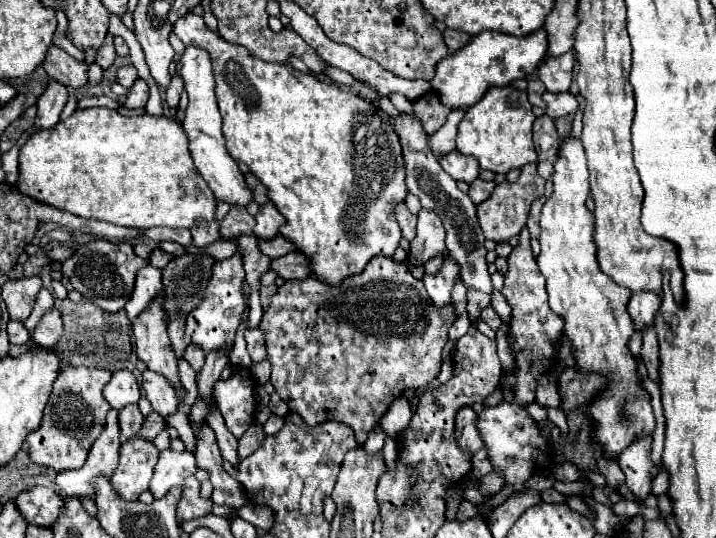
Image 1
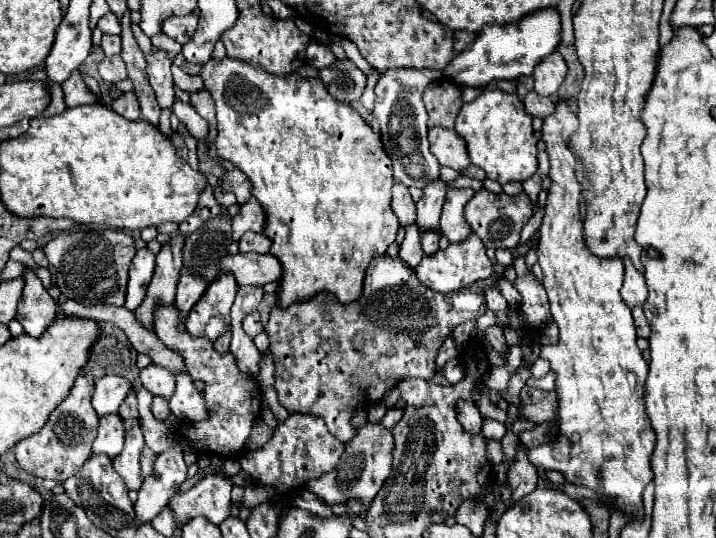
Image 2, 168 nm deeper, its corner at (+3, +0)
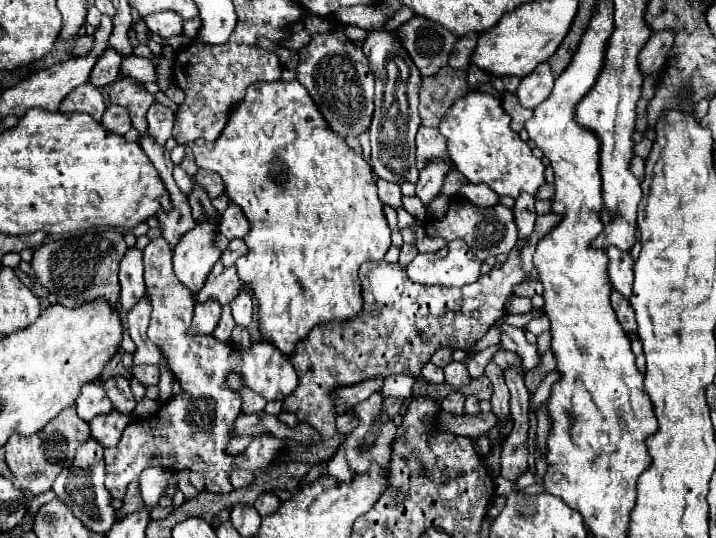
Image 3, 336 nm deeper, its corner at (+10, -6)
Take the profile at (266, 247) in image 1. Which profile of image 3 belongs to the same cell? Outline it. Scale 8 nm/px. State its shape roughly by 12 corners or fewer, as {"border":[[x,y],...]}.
{"border":[[233,239],[221,253],[225,267],[235,265],[245,255],[243,239]]}

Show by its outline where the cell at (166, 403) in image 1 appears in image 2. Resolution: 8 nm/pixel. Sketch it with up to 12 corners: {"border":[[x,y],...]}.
{"border":[[158,365],[140,371],[140,381],[154,397],[170,399],[174,373]]}

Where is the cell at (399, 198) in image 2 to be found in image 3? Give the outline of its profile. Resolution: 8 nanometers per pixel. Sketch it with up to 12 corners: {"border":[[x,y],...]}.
{"border":[[377,177],[379,199],[393,209],[401,207],[397,183]]}

